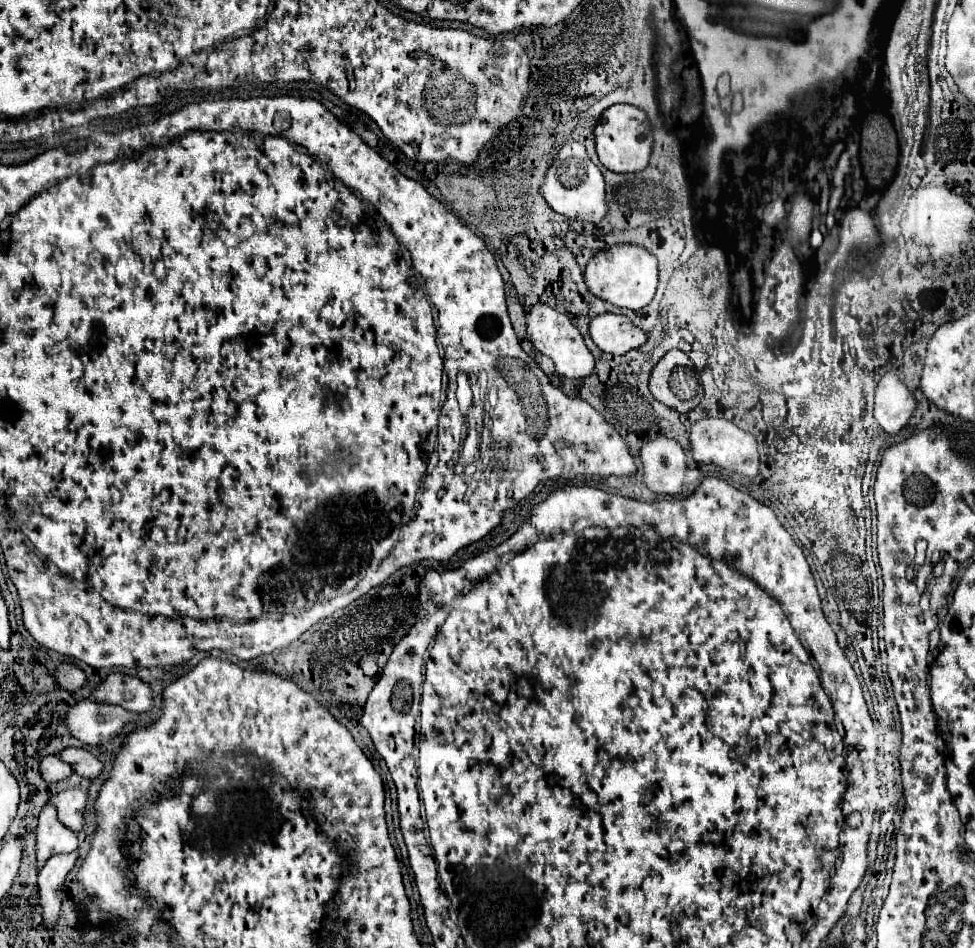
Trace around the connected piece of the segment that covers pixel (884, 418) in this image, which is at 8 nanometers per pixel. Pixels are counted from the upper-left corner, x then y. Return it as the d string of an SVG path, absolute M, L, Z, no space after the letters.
M887 372L875 392L875 420L887 434L897 434L915 412L913 392L891 372Z

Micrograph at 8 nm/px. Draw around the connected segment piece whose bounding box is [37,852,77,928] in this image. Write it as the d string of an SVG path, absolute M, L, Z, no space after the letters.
M69 852L69 854L57 854L53 858L49 858L47 866L39 872L39 902L43 908L43 924L47 928L53 928L59 920L59 912L61 912L61 900L63 900L63 882L65 876L71 872L71 868L75 866L77 860L77 852Z

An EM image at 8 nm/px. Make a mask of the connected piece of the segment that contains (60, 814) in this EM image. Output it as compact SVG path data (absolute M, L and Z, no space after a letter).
M63 790L51 796L49 804L57 808L57 818L65 828L73 832L79 832L83 828L83 812L87 804L85 790Z

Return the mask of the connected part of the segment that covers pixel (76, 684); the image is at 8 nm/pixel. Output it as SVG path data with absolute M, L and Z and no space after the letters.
M59 664L55 670L57 684L69 692L79 690L85 684L85 672L75 664Z

